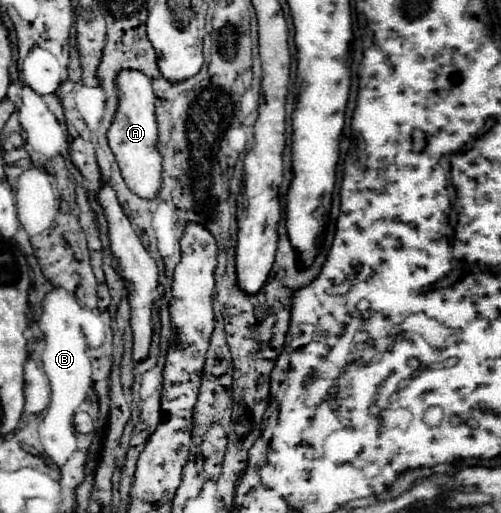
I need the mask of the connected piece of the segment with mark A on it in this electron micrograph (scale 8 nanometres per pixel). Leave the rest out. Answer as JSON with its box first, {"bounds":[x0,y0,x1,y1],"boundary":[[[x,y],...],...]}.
{"bounds":[108,70,160,198],"boundary":[[[120,70],[116,76],[118,92],[118,110],[114,114],[112,126],[108,128],[108,144],[116,156],[116,162],[122,170],[122,178],[134,194],[140,198],[154,198],[160,190],[160,152],[156,148],[158,132],[154,118],[154,92],[150,80],[140,70]]]}

